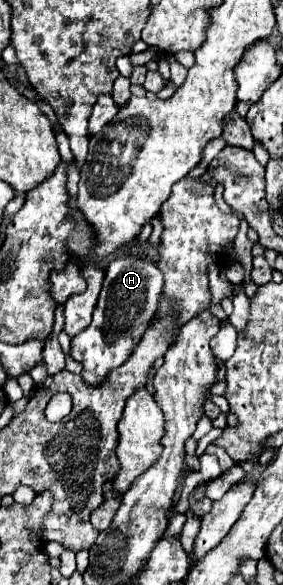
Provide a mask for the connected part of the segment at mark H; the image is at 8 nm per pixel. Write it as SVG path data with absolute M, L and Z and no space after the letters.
M118 256L110 262L98 304L92 314L92 324L78 332L70 342L70 356L84 366L80 374L84 382L94 386L96 382L102 382L112 368L128 360L132 348L138 344L138 338L144 334L156 314L162 286L164 276L154 260Z

